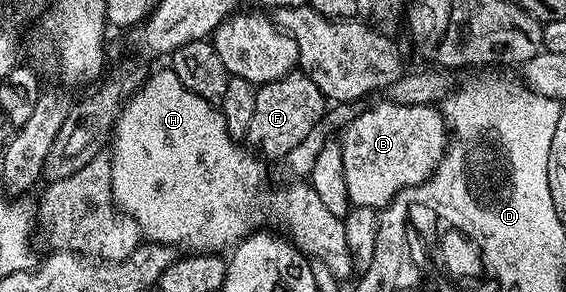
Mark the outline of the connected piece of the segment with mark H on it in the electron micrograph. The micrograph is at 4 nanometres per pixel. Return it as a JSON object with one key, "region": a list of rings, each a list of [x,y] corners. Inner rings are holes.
{"region":[[[171,69],[165,71],[157,71],[148,76],[145,82],[137,88],[136,93],[125,100],[125,106],[121,108],[121,112],[117,117],[117,121],[113,126],[111,134],[111,151],[113,147],[113,155],[108,156],[111,165],[111,185],[113,186],[113,202],[124,214],[133,220],[133,224],[137,226],[138,232],[148,242],[164,243],[172,245],[174,248],[184,249],[189,253],[221,253],[226,249],[232,249],[241,242],[242,239],[253,234],[254,231],[264,228],[265,224],[265,167],[266,164],[252,150],[246,149],[236,139],[232,139],[227,133],[227,127],[223,121],[220,110],[214,104],[208,103],[203,99],[191,93],[191,89],[187,89],[183,85],[183,81],[179,81],[179,77],[175,77],[175,73]]]}

